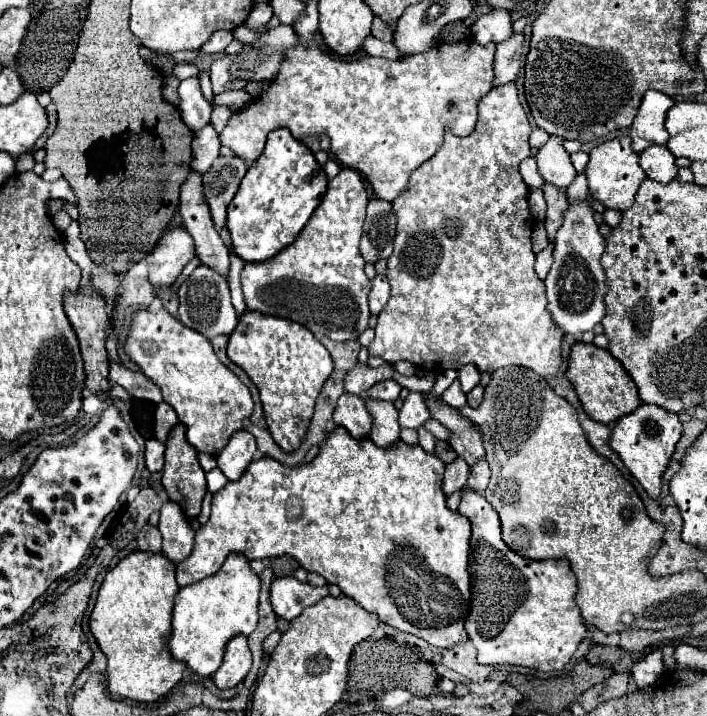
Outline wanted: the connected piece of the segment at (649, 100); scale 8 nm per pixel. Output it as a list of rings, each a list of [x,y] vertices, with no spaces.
[[[655,90],[645,92],[637,116],[629,126],[629,136],[637,154],[653,144],[667,144],[667,130],[663,122],[669,106],[673,106],[673,100],[667,94]]]

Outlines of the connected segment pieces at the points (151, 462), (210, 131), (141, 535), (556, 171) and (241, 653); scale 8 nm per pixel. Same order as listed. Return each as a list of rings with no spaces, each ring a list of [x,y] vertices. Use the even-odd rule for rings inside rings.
[[[147,440],[145,442],[145,464],[147,464],[147,470],[161,472],[163,470],[163,454],[165,454],[165,444],[163,442]]]
[[[207,124],[193,138],[193,155],[191,168],[201,174],[207,172],[213,161],[219,156],[219,136],[213,124]]]
[[[145,522],[143,528],[137,532],[137,546],[139,546],[139,550],[147,550],[147,552],[161,552],[159,528]]]
[[[551,136],[535,154],[537,166],[539,166],[539,174],[559,186],[559,188],[567,188],[575,176],[577,170],[569,158],[569,152],[563,148],[563,138],[561,136]]]
[[[235,636],[227,642],[223,664],[213,674],[213,682],[219,690],[227,690],[237,686],[247,676],[249,670],[251,670],[251,652],[247,648],[247,638]]]

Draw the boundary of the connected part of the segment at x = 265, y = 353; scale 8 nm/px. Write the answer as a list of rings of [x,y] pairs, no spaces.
[[[249,310],[239,318],[239,326],[229,336],[227,356],[233,364],[241,366],[259,388],[273,440],[287,452],[297,450],[311,422],[315,398],[333,372],[333,360],[325,346],[297,322]]]

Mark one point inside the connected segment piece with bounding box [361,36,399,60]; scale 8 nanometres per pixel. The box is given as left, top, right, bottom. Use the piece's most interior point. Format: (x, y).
(373, 47)

